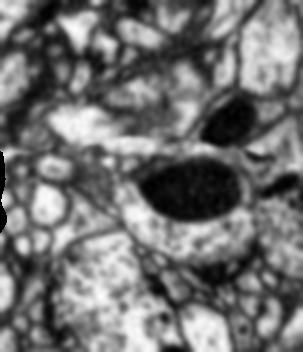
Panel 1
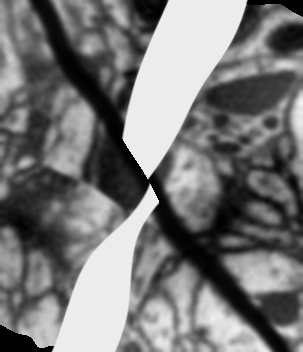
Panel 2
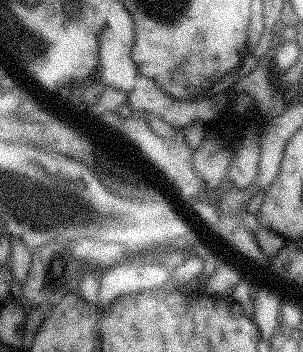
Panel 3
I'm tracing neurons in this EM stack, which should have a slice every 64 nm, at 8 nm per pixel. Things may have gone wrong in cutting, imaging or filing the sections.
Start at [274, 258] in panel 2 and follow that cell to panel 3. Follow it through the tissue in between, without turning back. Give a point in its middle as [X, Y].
[120, 62]

